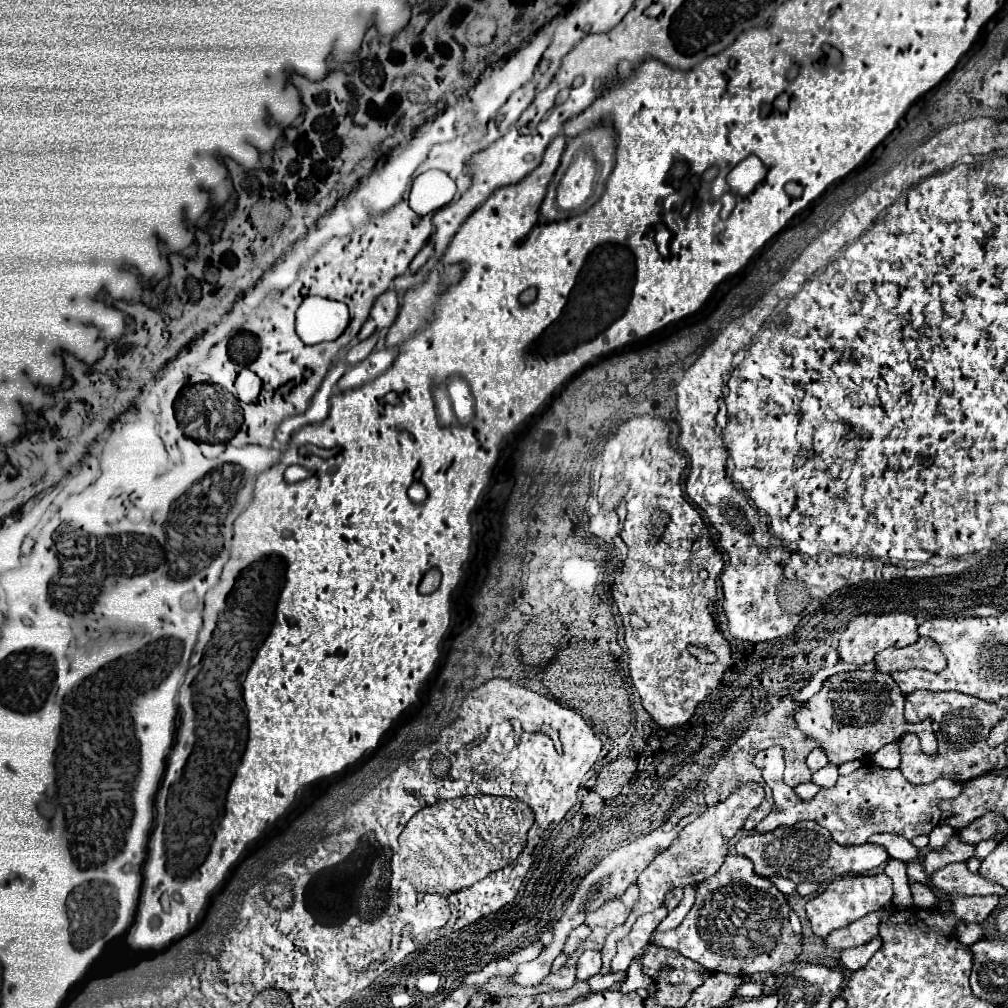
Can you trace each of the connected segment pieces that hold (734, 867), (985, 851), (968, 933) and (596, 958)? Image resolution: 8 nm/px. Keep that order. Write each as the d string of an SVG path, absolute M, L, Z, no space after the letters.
M727 855L727 861L721 865L719 873L699 883L695 905L683 919L683 923L665 933L653 933L651 943L657 947L673 949L683 957L697 961L701 967L713 973L731 973L731 975L755 975L755 973L777 973L781 965L793 963L803 953L803 937L795 935L789 925L789 903L773 883L759 877L751 869L751 861L741 855Z
M987 839L987 841L981 841L981 843L977 843L977 849L975 849L975 857L977 859L985 859L993 849L997 847L997 841L993 841L993 839Z
M961 923L957 927L957 933L959 933L959 939L965 941L965 945L973 945L973 943L977 943L977 941L983 939L983 927L977 925L977 923L971 923L971 925Z
M585 951L577 959L577 979L587 981L601 969L601 953L599 951Z

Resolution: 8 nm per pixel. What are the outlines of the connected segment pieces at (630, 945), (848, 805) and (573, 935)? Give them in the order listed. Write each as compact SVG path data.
M657 907L651 913L645 913L643 917L639 917L639 921L633 923L631 933L617 943L617 953L615 959L611 961L611 973L617 971L627 971L627 967L631 965L631 961L641 953L641 949L649 943L651 933L655 931L655 927L667 917L667 907Z
M773 745L769 749L759 751L755 755L755 759L753 759L753 765L761 769L763 781L773 791L773 809L771 809L771 813L765 819L761 819L757 823L757 827L755 827L757 833L771 833L773 829L777 829L781 825L789 827L789 825L795 825L799 821L815 821L821 827L825 827L839 845L863 845L875 833L899 833L905 839L911 839L911 837L917 837L917 835L929 835L931 829L939 825L939 817L941 817L937 801L941 801L941 799L955 799L961 793L961 783L951 781L951 779L937 779L937 781L933 781L929 785L913 785L913 783L909 783L901 775L899 769L889 771L889 769L877 767L875 763L863 763L863 767L859 767L851 775L839 777L837 783L835 783L835 787L821 789L813 799L803 801L801 797L797 797L795 789L789 787L783 781L783 747L781 745Z
M579 925L575 931L571 931L569 933L569 937L567 937L567 943L565 943L565 953L569 953L569 955L573 955L575 953L575 949L589 937L589 933L591 933L591 929L587 927L587 925Z

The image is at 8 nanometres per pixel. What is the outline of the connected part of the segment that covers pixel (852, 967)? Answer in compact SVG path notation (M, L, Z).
M879 937L867 945L861 945L861 947L852 947L848 949L843 949L841 955L839 955L839 967L845 969L845 971L856 971L865 967L869 957L879 949L881 941Z

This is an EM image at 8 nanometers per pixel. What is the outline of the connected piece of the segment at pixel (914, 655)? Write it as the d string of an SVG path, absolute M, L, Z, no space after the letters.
M919 637L919 641L911 647L891 647L875 655L875 669L881 673L907 671L913 667L939 673L947 667L947 659L943 657L939 645L929 637Z

